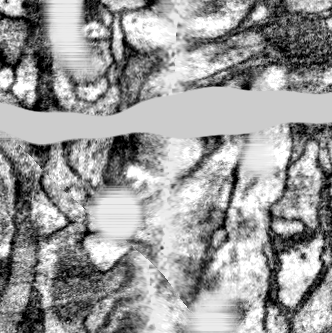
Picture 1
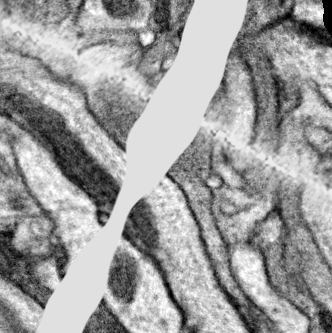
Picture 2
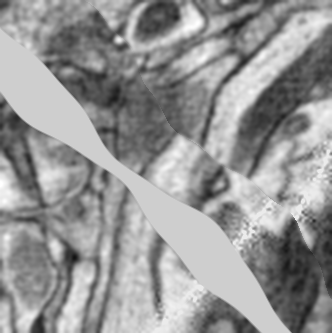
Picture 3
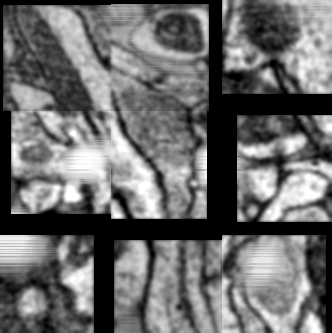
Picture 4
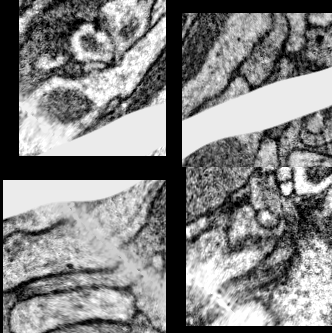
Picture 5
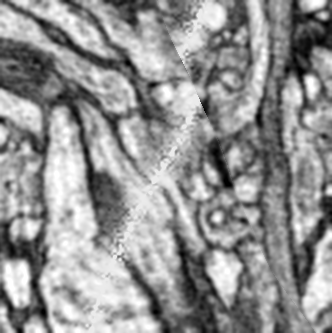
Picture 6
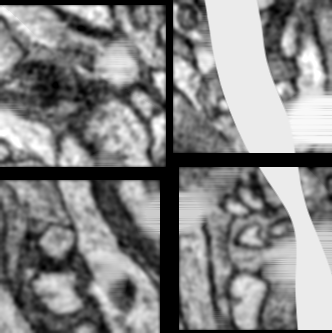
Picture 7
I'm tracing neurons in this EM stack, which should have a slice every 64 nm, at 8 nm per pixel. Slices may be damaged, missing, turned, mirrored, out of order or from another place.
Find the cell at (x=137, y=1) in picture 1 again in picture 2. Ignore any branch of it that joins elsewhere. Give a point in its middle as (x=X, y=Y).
(x=147, y=37)

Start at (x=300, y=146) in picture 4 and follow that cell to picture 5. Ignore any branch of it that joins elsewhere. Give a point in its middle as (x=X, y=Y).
(x=243, y=224)

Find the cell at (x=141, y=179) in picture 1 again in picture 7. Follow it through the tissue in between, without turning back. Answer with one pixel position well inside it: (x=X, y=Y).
(x=233, y=206)

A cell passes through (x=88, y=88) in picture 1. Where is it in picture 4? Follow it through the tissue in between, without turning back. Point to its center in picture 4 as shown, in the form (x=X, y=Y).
(x=282, y=5)

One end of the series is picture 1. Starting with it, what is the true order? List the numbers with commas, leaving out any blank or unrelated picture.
1, 6, 7, 2, 5, 3, 4

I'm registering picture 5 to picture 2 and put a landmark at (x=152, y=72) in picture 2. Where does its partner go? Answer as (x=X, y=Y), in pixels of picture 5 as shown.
(x=252, y=202)

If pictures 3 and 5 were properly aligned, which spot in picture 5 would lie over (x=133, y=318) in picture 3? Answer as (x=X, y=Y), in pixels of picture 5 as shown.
(x=28, y=252)

